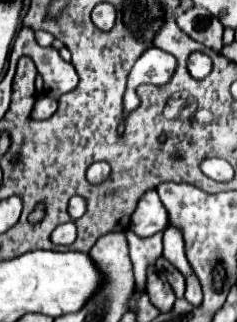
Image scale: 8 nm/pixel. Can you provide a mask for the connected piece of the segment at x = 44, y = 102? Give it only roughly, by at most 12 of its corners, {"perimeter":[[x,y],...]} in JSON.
{"perimeter":[[39,97],[31,117],[47,119],[57,109],[55,99]]}

